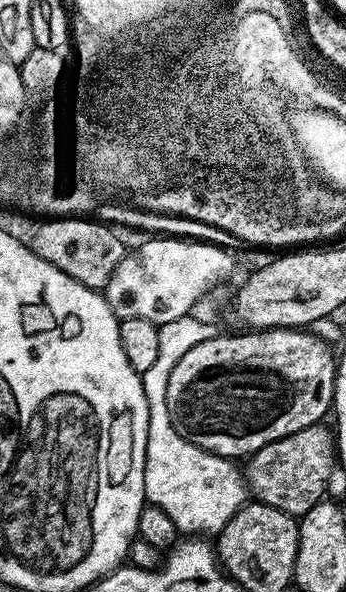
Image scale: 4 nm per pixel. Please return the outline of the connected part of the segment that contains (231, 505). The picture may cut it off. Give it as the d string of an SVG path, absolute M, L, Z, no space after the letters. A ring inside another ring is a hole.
M195 315L181 319L173 319L173 323L159 326L161 348L157 350L157 359L149 371L141 374L143 390L149 407L149 435L147 436L147 454L145 455L145 498L150 504L161 507L173 519L183 535L218 535L225 523L233 519L233 515L242 505L248 504L249 490L244 474L234 460L229 457L218 457L216 453L205 451L189 439L177 435L177 427L173 427L173 419L167 406L169 375L177 363L181 363L181 355L197 343L205 343L216 336L217 329L198 321Z

